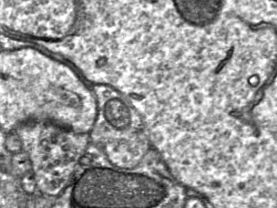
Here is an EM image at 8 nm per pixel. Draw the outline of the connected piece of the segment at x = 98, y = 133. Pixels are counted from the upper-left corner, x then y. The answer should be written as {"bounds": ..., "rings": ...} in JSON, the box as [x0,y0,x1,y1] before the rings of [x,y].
{"bounds":[90,84,151,169],"rings":[[[94,84],[97,117],[90,131],[90,142],[101,148],[112,164],[123,169],[135,168],[151,148],[144,123],[129,100],[107,84]]]}

